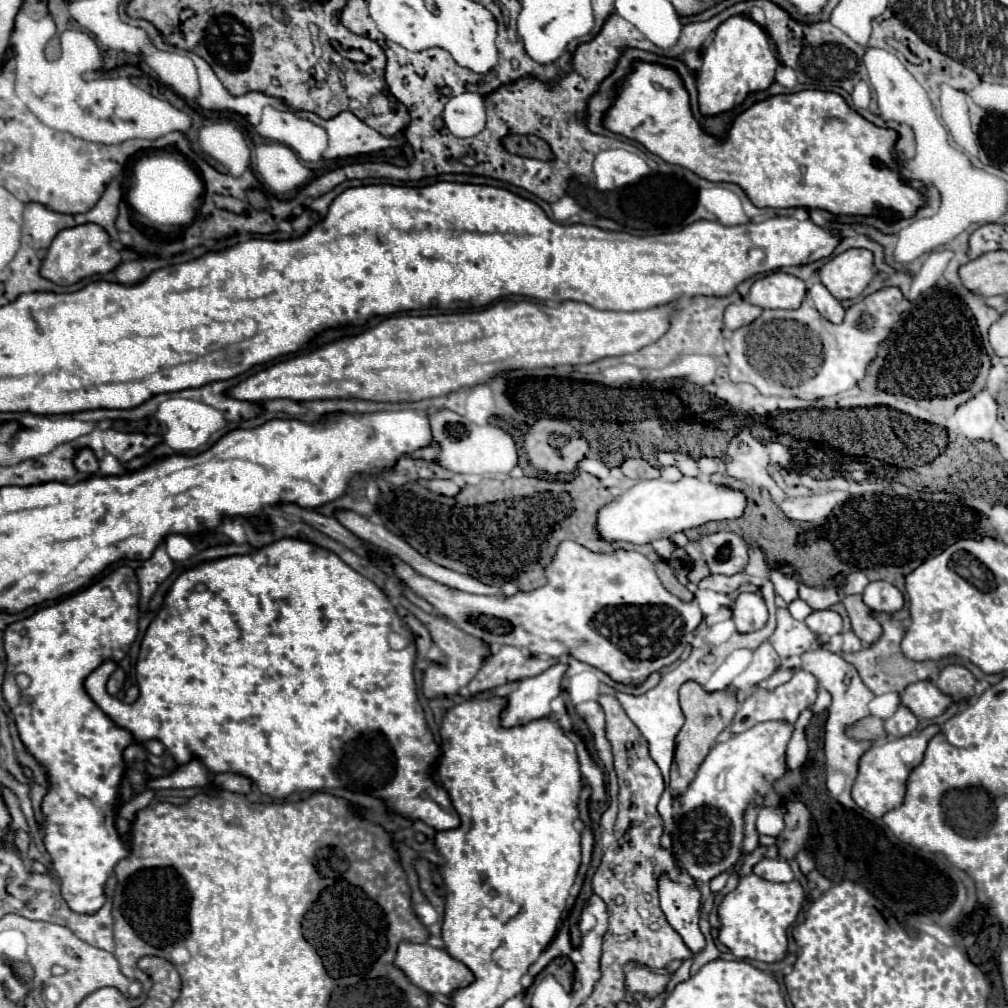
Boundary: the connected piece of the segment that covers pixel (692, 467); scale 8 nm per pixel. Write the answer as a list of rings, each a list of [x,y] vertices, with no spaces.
[[[674,452],[676,460],[678,460],[678,468],[684,476],[692,476],[692,478],[698,478],[700,476],[700,470],[698,470],[698,464],[686,454],[686,452]]]

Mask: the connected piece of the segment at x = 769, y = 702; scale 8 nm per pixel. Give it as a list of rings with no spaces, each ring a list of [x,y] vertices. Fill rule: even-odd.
[[[804,670],[794,672],[794,676],[786,684],[778,686],[776,690],[772,690],[772,692],[768,692],[768,690],[756,690],[750,698],[746,698],[744,702],[740,702],[738,704],[738,712],[734,716],[732,732],[736,732],[736,734],[744,732],[748,728],[752,728],[752,726],[756,726],[760,722],[768,722],[768,720],[796,722],[798,716],[800,716],[800,712],[806,710],[806,708],[810,708],[814,704],[816,694],[818,694],[818,680],[816,680],[816,676],[810,674],[810,672],[804,672]]]

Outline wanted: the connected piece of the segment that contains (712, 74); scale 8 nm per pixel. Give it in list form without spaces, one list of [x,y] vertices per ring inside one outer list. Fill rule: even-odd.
[[[732,16],[716,28],[716,36],[706,44],[702,54],[702,70],[696,82],[698,106],[702,116],[718,116],[744,104],[752,92],[762,92],[774,82],[778,60],[768,46],[766,32],[750,18]]]

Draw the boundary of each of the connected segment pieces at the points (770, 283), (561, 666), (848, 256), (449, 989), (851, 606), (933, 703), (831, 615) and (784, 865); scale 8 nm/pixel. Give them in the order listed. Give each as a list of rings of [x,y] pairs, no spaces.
[[[772,272],[752,284],[748,300],[760,308],[794,310],[800,308],[804,296],[806,284],[802,280],[784,272]]]
[[[558,662],[546,672],[526,678],[514,692],[506,696],[506,706],[500,712],[500,724],[504,728],[522,726],[550,714],[552,700],[562,692],[560,682],[566,672],[566,664]]]
[[[846,250],[820,268],[820,282],[836,300],[854,300],[874,276],[872,252]]]
[[[402,942],[398,946],[398,952],[396,952],[396,960],[394,960],[394,966],[398,970],[404,972],[404,976],[414,984],[418,986],[420,990],[428,992],[428,994],[446,994],[450,996],[454,990],[462,988],[462,986],[468,986],[474,976],[472,972],[458,960],[454,960],[446,950],[442,948],[432,948],[430,944],[414,944],[414,942]]]
[[[860,594],[846,596],[844,606],[846,606],[848,614],[850,614],[852,630],[856,632],[856,636],[864,644],[872,644],[882,634],[882,626],[878,622],[878,618],[872,614],[872,610],[862,602],[862,596]]]
[[[916,682],[906,686],[906,690],[900,694],[900,702],[914,712],[916,718],[930,720],[940,716],[946,706],[952,704],[952,698],[942,694],[932,682]]]
[[[832,610],[812,612],[812,614],[806,618],[806,624],[808,624],[808,628],[810,628],[816,636],[826,636],[826,638],[830,638],[830,636],[842,632],[842,618],[840,618],[840,614],[832,612]]]
[[[762,858],[754,866],[754,874],[764,880],[770,880],[770,882],[792,882],[794,880],[794,874],[792,874],[788,862],[778,860],[778,858],[774,858],[774,860]]]

